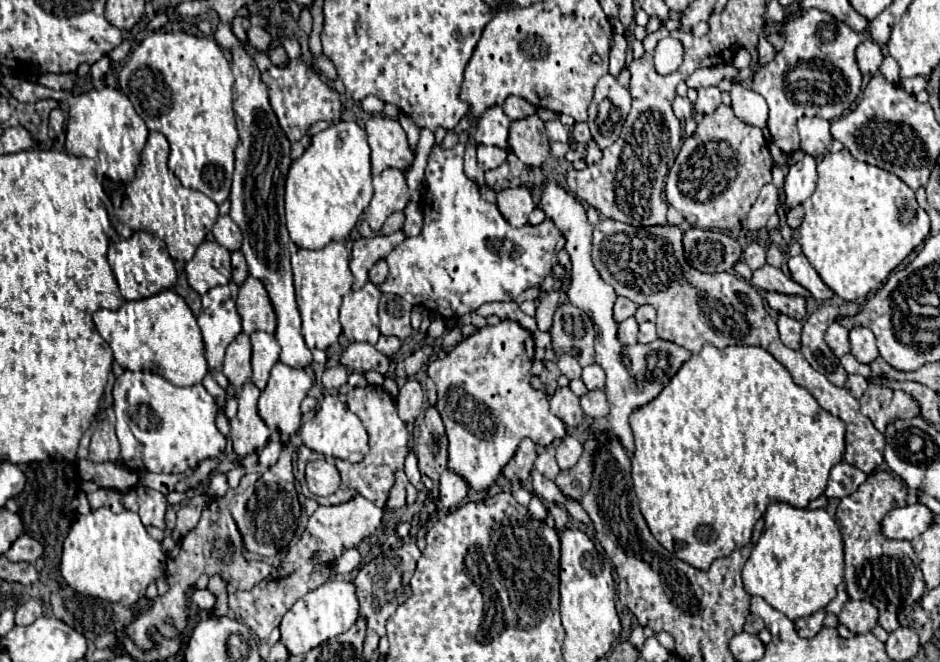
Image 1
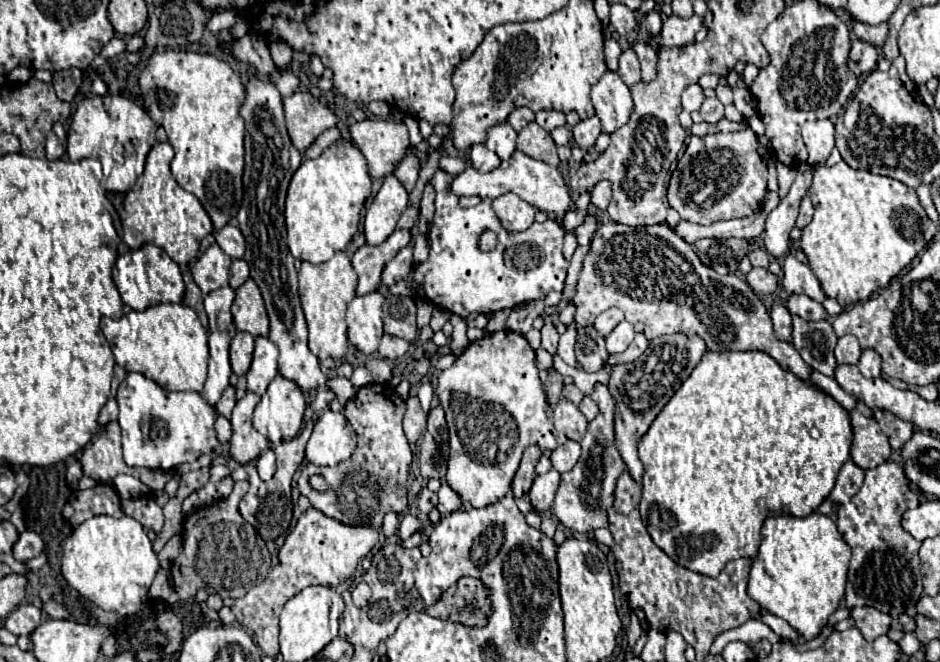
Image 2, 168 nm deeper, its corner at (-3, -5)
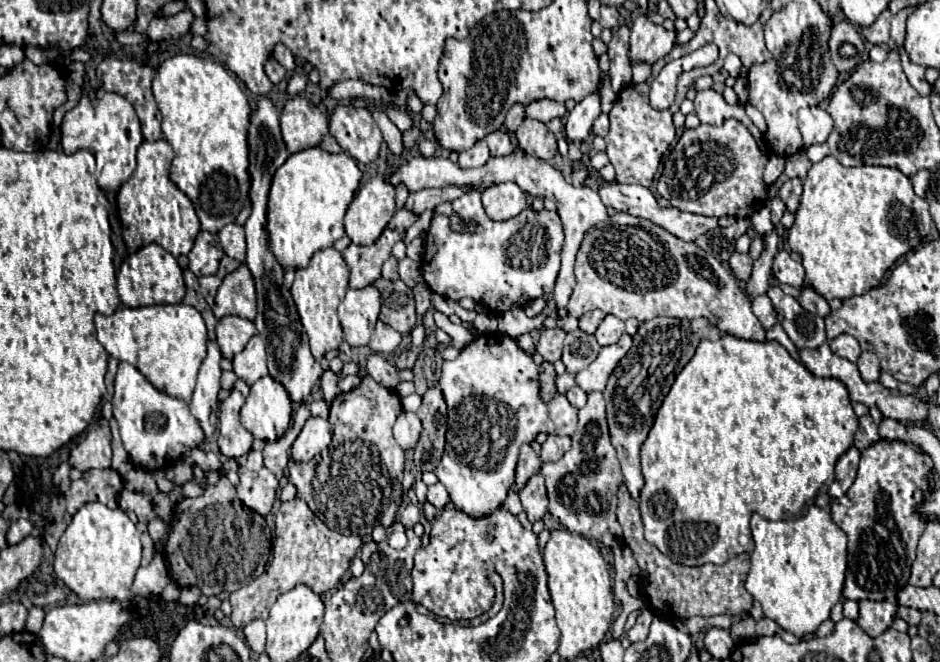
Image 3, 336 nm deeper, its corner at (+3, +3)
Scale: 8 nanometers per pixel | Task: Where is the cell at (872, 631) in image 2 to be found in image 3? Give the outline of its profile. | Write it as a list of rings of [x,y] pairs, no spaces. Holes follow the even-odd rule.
[[[860,600],[858,624],[868,636],[880,636],[884,630],[890,628],[892,620],[896,618],[896,610],[898,606],[888,600],[882,600],[882,602]]]

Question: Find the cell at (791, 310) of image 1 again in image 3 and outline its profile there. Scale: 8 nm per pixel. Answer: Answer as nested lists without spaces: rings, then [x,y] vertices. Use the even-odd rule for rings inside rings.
[[[802,288],[802,294],[800,294],[798,302],[802,304],[804,310],[808,310],[808,312],[812,312],[812,314],[818,314],[818,316],[822,316],[822,318],[826,318],[826,316],[830,314],[828,302],[826,302],[818,292],[814,292],[812,288]]]

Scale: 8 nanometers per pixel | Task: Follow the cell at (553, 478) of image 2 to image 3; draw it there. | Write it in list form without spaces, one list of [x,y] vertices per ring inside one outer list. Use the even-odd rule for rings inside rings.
[[[534,474],[528,480],[528,484],[524,486],[524,490],[518,492],[518,496],[520,496],[524,512],[532,524],[536,520],[544,518],[544,514],[548,512],[548,496],[546,496],[542,474]]]

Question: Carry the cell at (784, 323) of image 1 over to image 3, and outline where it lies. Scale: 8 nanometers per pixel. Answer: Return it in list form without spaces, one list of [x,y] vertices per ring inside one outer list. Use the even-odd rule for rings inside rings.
[[[766,294],[752,298],[752,312],[756,314],[756,318],[760,320],[760,324],[762,324],[766,330],[772,328],[772,326],[778,322],[778,320],[776,320],[776,312],[774,312],[774,308],[772,308],[772,302],[770,302],[770,298],[768,298]]]

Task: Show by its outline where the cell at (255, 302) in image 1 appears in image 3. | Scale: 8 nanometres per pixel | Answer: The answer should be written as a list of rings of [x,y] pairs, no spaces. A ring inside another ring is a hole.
[[[240,264],[236,272],[228,274],[214,298],[214,316],[220,320],[222,316],[242,316],[248,320],[256,318],[256,290],[254,280],[246,264]]]

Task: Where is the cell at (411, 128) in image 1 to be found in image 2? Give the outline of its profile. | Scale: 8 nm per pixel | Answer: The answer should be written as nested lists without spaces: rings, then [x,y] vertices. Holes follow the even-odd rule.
[[[410,152],[410,154],[398,164],[398,168],[394,170],[394,176],[404,184],[404,188],[406,188],[408,192],[412,192],[412,188],[414,188],[414,184],[416,184],[416,180],[418,180],[418,170],[420,170],[420,158],[418,158],[414,152]]]

